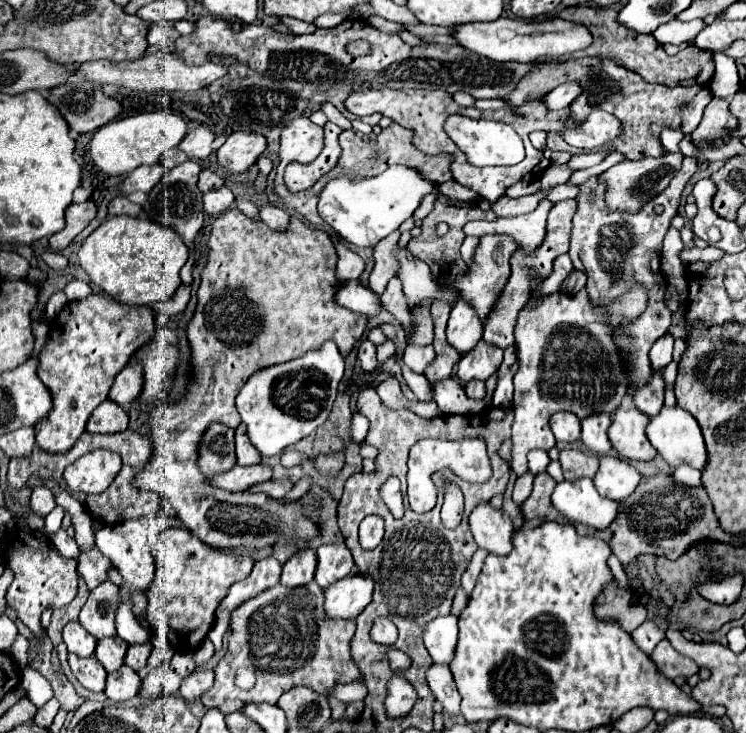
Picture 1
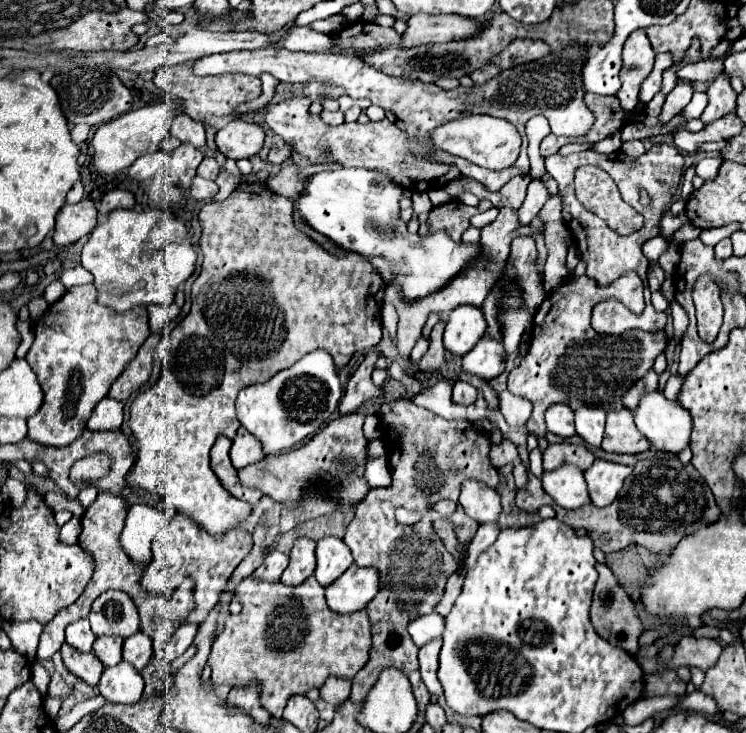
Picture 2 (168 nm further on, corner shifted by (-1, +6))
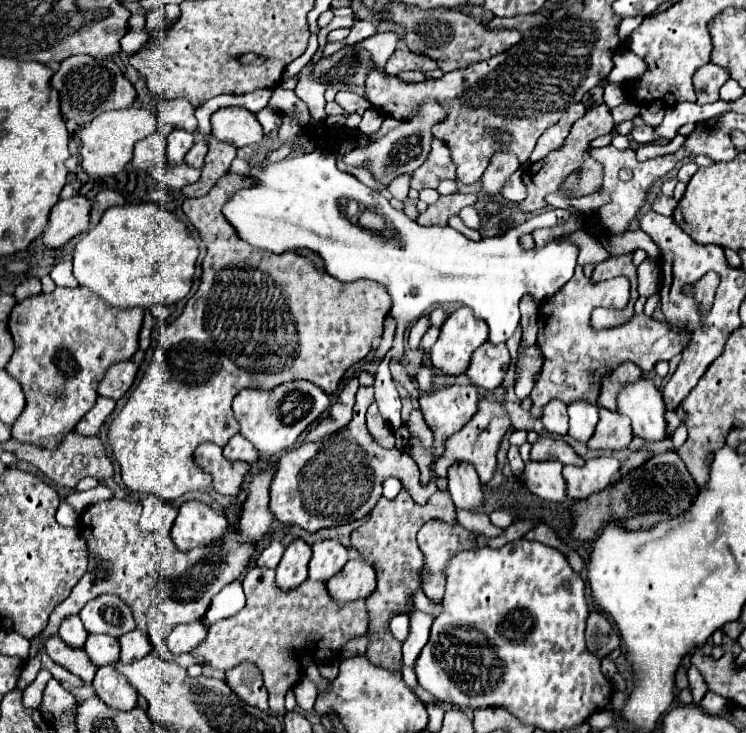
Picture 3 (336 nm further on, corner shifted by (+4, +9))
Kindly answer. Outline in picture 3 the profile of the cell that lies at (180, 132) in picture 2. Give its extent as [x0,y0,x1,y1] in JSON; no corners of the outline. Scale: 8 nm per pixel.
[157,99,197,133]

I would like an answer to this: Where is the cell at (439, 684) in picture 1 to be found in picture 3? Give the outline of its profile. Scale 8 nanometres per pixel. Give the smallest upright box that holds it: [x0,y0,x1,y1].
[403,611,433,667]

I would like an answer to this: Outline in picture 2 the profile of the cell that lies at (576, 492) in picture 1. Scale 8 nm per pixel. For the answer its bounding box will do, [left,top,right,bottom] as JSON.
[540,464,590,510]

